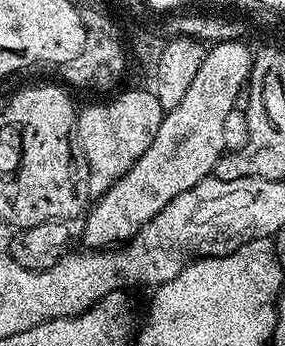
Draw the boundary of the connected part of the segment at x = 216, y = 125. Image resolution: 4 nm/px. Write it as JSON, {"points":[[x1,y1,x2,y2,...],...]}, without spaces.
{"points":[[225,40,212,42,207,47,207,56,201,61,201,69,197,69,197,77,193,77,193,85,189,85,181,105,164,114,153,145,137,157,133,169,129,169,125,177,94,200,95,208,93,203,86,212,82,220,84,248,111,249,120,241,133,238,165,209,165,205,169,205,169,201,173,201,173,197,181,197,185,189,193,189,193,185,214,172,217,161,225,154,225,136,221,130,225,117,236,110,238,103,235,102,238,99,240,102,241,92,251,78,253,51,246,45,240,40]]}

